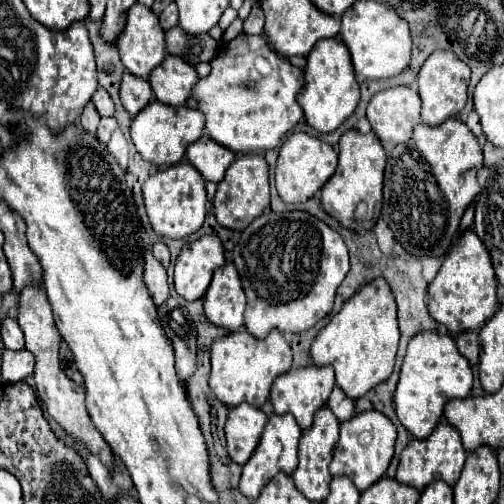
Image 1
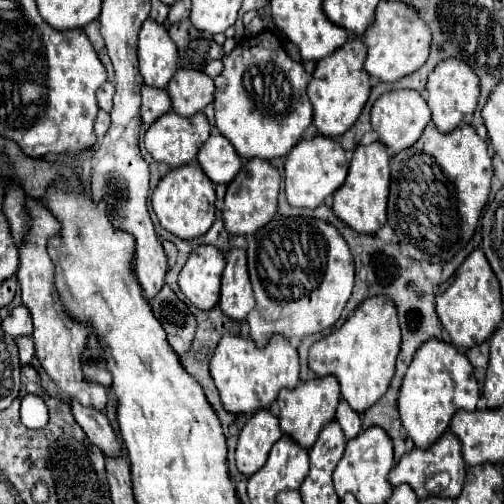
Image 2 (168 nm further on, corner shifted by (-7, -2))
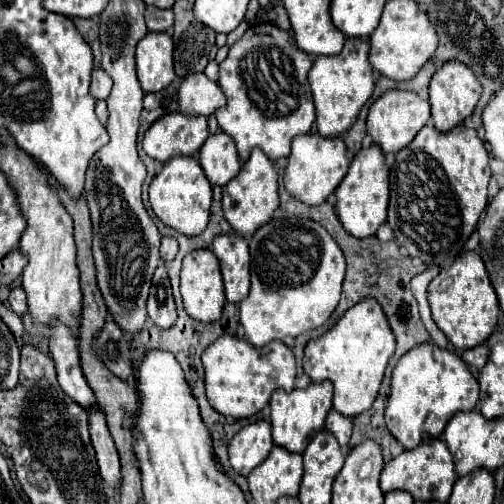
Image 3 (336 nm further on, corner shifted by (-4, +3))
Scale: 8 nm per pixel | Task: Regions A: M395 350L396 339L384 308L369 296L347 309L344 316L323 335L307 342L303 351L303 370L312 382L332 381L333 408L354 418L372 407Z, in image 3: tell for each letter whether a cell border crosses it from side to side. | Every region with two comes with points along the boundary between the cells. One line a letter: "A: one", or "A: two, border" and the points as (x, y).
A: one

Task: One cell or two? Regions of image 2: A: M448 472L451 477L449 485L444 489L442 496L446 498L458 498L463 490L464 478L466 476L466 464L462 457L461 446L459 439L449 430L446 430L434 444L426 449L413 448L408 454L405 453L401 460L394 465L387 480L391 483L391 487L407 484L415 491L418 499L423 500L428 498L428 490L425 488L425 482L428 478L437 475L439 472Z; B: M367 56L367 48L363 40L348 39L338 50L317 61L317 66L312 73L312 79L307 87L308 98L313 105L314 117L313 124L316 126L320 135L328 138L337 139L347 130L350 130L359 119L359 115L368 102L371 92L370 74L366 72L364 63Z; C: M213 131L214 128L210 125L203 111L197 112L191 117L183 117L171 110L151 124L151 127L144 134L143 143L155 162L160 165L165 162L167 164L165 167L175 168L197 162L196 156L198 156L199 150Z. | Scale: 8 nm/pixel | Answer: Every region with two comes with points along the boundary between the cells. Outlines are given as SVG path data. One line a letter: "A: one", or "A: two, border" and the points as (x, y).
A: one
B: one
C: one

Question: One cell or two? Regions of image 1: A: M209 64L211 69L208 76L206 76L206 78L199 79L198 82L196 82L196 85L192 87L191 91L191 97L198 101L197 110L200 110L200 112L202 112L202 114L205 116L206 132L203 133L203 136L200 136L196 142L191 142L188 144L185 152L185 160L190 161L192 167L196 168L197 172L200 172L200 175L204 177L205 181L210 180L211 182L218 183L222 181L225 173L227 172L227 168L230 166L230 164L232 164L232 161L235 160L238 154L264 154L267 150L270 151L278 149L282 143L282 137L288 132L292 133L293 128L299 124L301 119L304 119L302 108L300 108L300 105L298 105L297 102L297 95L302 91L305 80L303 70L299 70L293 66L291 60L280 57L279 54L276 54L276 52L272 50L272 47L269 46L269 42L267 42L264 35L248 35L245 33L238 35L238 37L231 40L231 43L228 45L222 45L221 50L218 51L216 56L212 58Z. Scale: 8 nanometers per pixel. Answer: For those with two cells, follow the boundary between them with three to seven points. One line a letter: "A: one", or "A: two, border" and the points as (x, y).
A: two, border (205, 132), (217, 143), (221, 143), (237, 154)

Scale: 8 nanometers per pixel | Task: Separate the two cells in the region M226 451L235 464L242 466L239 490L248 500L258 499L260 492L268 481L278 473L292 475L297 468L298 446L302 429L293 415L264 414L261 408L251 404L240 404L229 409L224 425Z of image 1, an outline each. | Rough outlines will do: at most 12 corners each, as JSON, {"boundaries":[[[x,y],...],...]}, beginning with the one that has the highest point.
{"boundaries":[[[251,404],[229,409],[226,451],[244,466],[267,414]],[[270,414],[242,466],[239,490],[258,499],[278,473],[297,468],[302,429]]]}

